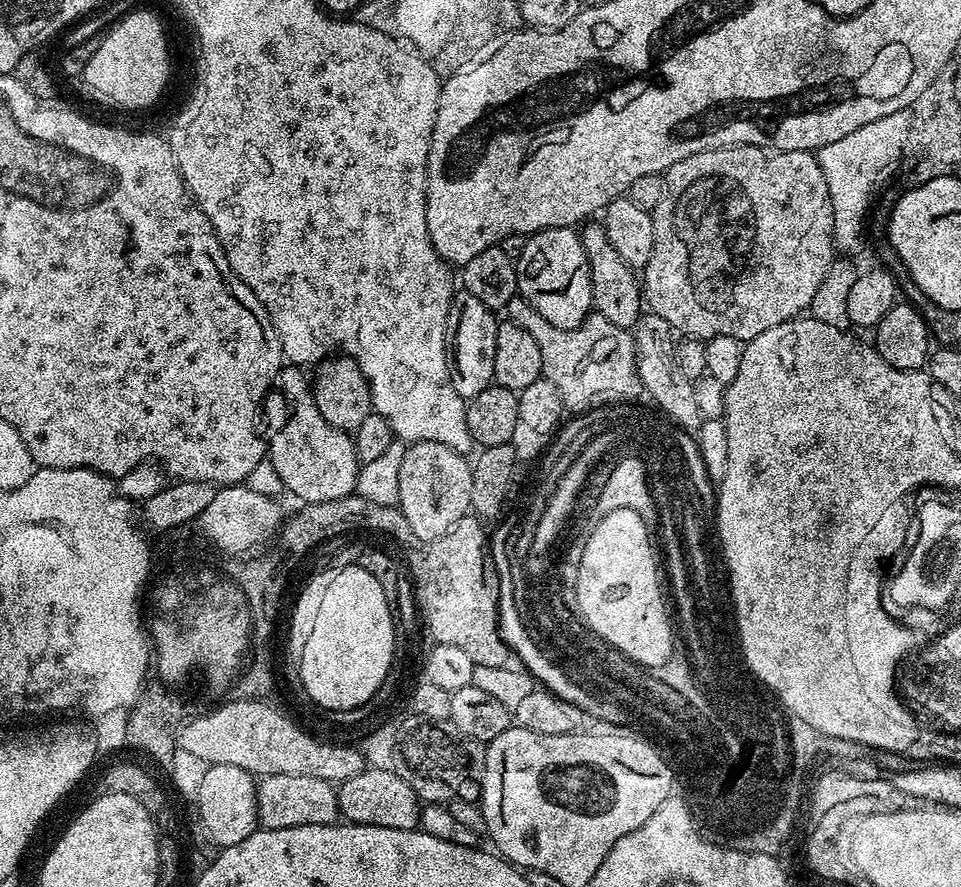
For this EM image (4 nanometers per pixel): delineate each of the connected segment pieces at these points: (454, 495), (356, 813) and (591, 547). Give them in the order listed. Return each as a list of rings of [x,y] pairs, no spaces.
[[[418,442],[405,447],[398,473],[398,507],[406,522],[410,522],[417,541],[442,538],[458,518],[469,515],[471,477],[471,463],[461,453],[450,450],[450,446],[442,446],[442,442]]]
[[[365,767],[354,778],[341,780],[336,793],[340,816],[349,824],[386,826],[390,830],[413,830],[419,825],[422,801],[412,787],[391,767]]]
[[[632,509],[614,510],[612,513],[602,517],[600,521],[593,523],[591,528],[592,533],[589,534],[588,541],[585,542],[584,549],[581,550],[580,558],[578,558],[577,563],[579,609],[584,609],[588,628],[599,635],[605,643],[612,644],[622,655],[628,656],[633,665],[639,666],[645,670],[649,670],[654,666],[663,666],[663,663],[670,658],[672,652],[670,650],[670,644],[672,643],[674,624],[668,621],[668,608],[664,605],[664,592],[660,589],[660,572],[656,569],[656,556],[652,553],[653,537],[648,532],[639,514],[635,513]]]

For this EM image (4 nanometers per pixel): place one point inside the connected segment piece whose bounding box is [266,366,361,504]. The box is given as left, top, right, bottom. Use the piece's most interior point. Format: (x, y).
(317, 462)

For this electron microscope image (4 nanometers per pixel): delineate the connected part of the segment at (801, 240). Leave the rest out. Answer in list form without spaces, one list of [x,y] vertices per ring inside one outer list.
[[[729,144],[722,148],[690,154],[690,158],[674,162],[674,166],[670,166],[667,172],[663,173],[663,178],[666,182],[666,194],[662,194],[662,202],[658,202],[658,206],[651,212],[654,246],[650,250],[646,266],[642,269],[642,300],[649,313],[668,322],[671,331],[676,334],[681,332],[679,335],[684,338],[707,342],[720,335],[726,335],[728,338],[747,342],[770,330],[770,326],[778,326],[811,309],[814,294],[822,278],[826,278],[826,270],[830,270],[834,259],[834,214],[830,206],[830,186],[826,186],[822,166],[818,166],[811,151],[774,150],[759,148],[753,144]]]

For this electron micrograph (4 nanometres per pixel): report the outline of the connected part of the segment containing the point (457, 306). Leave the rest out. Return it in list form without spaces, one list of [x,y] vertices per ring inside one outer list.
[[[460,290],[450,302],[450,310],[446,314],[446,362],[450,370],[450,382],[454,382],[454,390],[465,402],[473,400],[482,390],[494,384],[494,349],[498,343],[498,317],[493,309],[487,308],[474,294]]]

